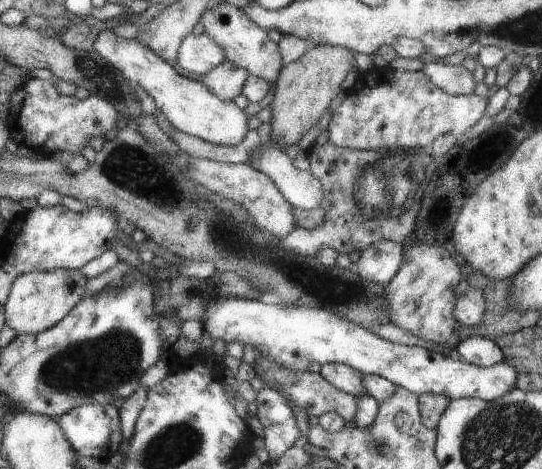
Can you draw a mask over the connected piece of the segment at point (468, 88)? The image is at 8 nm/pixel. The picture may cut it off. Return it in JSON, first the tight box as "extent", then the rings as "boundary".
{"extent":[422,62,476,95],"boundary":[[[443,62],[426,63],[422,71],[434,86],[448,94],[469,95],[474,93],[476,82],[472,71],[462,65],[450,65]]]}

